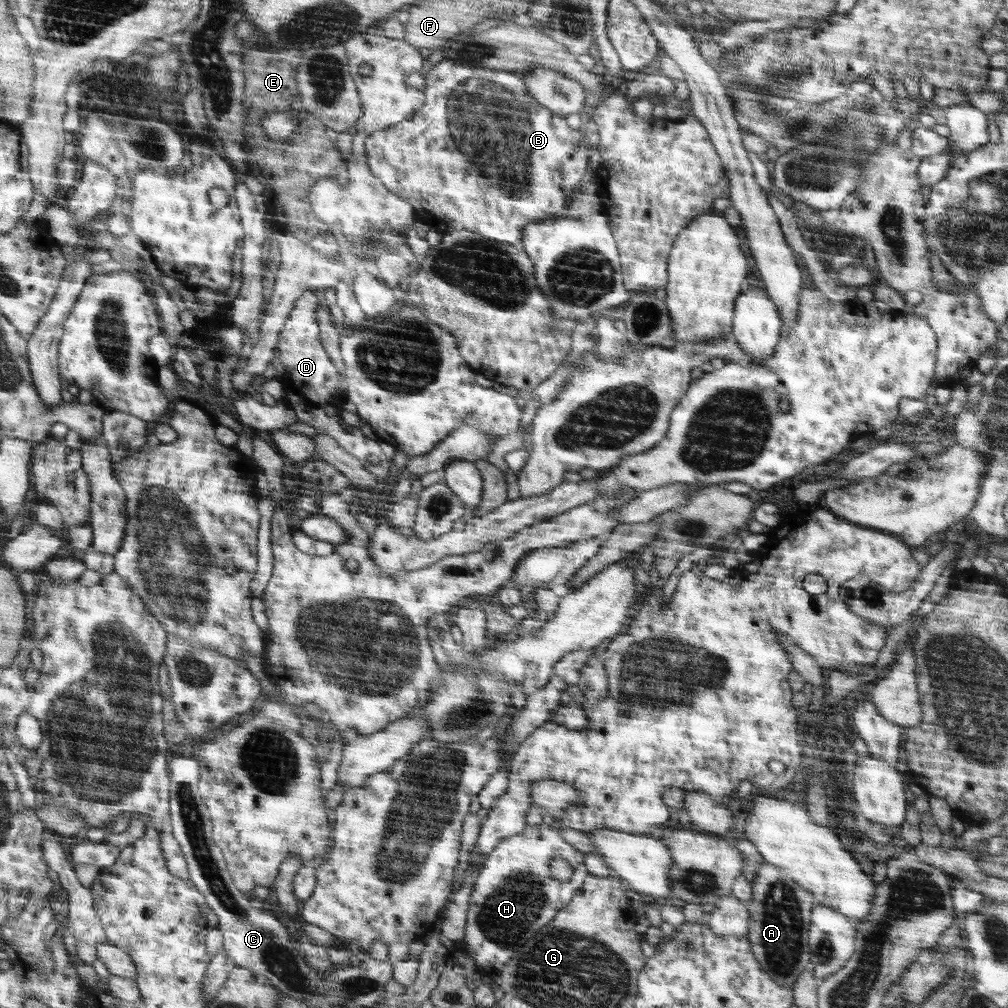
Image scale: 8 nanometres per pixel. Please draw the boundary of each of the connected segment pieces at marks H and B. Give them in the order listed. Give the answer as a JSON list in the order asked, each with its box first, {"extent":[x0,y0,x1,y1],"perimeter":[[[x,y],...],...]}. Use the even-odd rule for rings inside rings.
[{"extent":[461,823,590,976],"perimeter":[[[546,823],[525,825],[523,832],[504,839],[495,847],[495,850],[492,850],[491,854],[488,854],[484,860],[483,868],[476,877],[474,887],[472,887],[465,935],[461,942],[462,949],[474,960],[480,973],[496,976],[502,972],[503,966],[520,949],[520,946],[526,940],[530,940],[544,924],[550,924],[554,920],[554,916],[566,908],[572,897],[584,884],[586,876],[590,874],[586,872],[586,866],[582,860],[584,860],[584,854],[570,844],[566,844],[562,840],[558,828],[551,827],[551,824],[547,825]],[[556,856],[564,858],[572,868],[570,881],[566,883],[556,881],[550,873],[550,860],[554,860]]]},{"extent":[366,58,588,244],"perimeter":[[[444,58],[436,63],[427,72],[426,104],[418,113],[414,113],[397,125],[386,130],[372,133],[366,140],[367,162],[372,164],[371,173],[379,178],[384,186],[394,194],[400,194],[400,198],[406,199],[416,210],[416,218],[445,235],[453,230],[469,230],[478,232],[481,236],[491,238],[498,242],[519,244],[523,238],[523,230],[527,224],[554,218],[560,210],[564,210],[566,200],[570,194],[574,194],[574,188],[578,188],[580,180],[586,174],[588,168],[588,141],[578,129],[572,129],[564,116],[557,115],[548,107],[538,104],[526,92],[526,82],[514,72],[500,72],[500,70],[484,70],[484,68],[472,68],[458,62]]]}]

